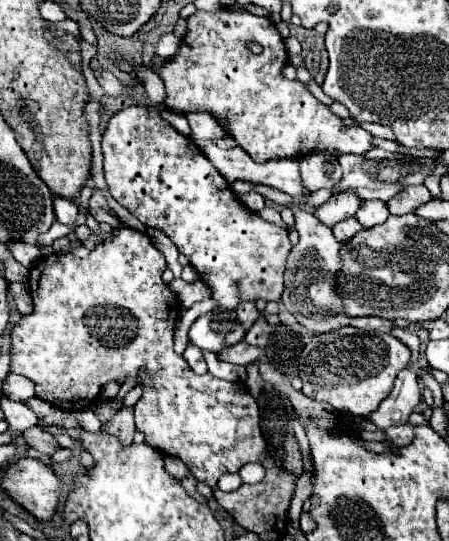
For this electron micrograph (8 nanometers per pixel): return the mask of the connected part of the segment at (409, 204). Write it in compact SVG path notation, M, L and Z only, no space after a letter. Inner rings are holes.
M415 185L415 187L407 187L403 189L399 195L395 195L393 199L389 199L389 211L393 215L403 215L403 213L415 213L417 207L421 207L423 203L431 201L431 195L427 191L425 185Z

